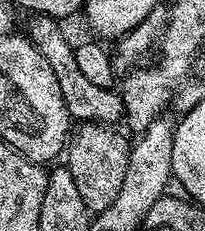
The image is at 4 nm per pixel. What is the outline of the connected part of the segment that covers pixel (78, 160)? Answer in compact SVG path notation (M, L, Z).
M79 122L72 127L67 138L65 167L69 170L69 174L73 174L73 182L77 185L77 191L81 193L87 211L92 214L98 214L109 206L113 206L113 201L117 199L117 194L121 190L121 182L125 182L125 166L129 166L131 144L121 133L115 131L119 130L108 124Z

